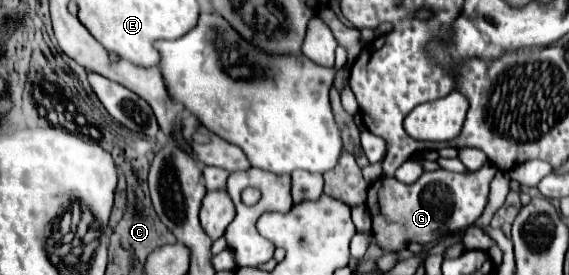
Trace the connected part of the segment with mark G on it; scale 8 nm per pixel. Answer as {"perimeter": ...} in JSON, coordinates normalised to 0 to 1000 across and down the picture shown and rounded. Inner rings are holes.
{"perimeter":[[[854,589],[840,625],[822,633],[787,618],[745,625],[728,669],[707,669],[696,647],[661,655],[647,684],[643,764],[654,793],[654,851],[664,902],[675,916],[703,916],[717,902],[717,887],[756,887],[794,836],[822,829],[847,785],[872,625],[875,618]]]}

